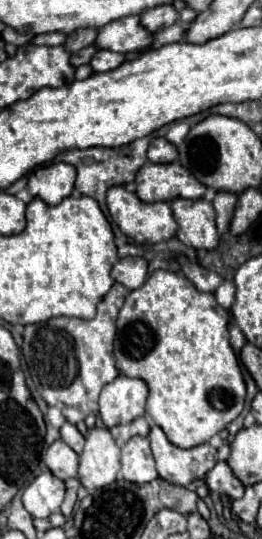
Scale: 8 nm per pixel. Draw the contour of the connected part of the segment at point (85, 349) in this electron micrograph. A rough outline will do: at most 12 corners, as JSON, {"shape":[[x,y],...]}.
{"shape":[[113,284],[93,320],[25,326],[37,392],[71,424],[99,408],[119,376]]}

